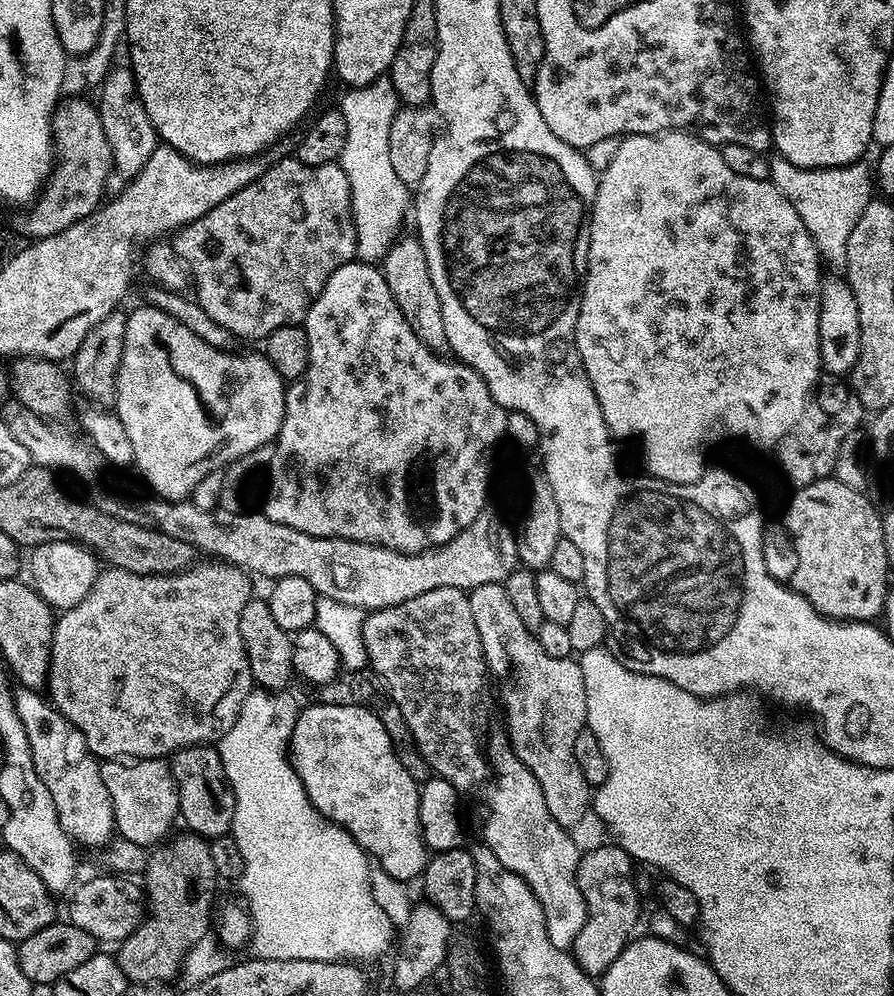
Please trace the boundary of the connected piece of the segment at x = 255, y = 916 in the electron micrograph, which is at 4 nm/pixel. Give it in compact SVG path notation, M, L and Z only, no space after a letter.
M254 690L242 702L242 710L230 726L230 730L218 742L222 766L226 770L226 778L234 790L234 822L232 823L231 836L234 842L238 842L238 850L242 850L242 874L238 881L240 892L244 895L243 903L248 909L248 918L252 921L252 938L250 941L251 955L257 960L339 960L341 962L362 962L358 960L372 960L380 956L388 947L393 947L392 924L407 925L414 907L414 899L408 893L409 885L403 880L386 874L379 866L370 863L368 853L354 842L354 838L340 824L328 820L312 804L302 782L298 778L296 769L290 759L290 745L292 743L292 731L296 721L298 703L292 696L287 696L287 691Z

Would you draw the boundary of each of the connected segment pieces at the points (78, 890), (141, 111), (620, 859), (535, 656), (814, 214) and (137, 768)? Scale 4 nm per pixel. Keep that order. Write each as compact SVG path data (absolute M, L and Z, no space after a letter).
M120 874L109 875L96 876L84 883L81 881L75 887L75 890L71 893L71 896L73 896L70 902L70 916L68 916L68 920L69 923L78 926L80 930L86 931L86 934L90 934L99 943L114 942L114 944L118 944L128 937L143 920L146 912L146 894L137 881Z
M124 63L113 65L103 75L100 88L100 98L96 100L102 128L106 133L107 142L112 152L113 169L129 180L138 174L138 170L146 166L147 159L159 145L160 139L156 135L156 128L150 122L145 107L142 106L140 96L137 94L136 80L132 69Z
M607 842L601 848L592 848L585 851L578 862L576 871L576 881L578 890L582 890L582 898L588 907L588 917L578 930L578 938L574 938L570 949L570 955L576 961L576 965L593 978L603 977L604 971L616 961L618 954L622 952L625 944L633 939L632 927L640 920L640 900L636 897L636 892L632 889L632 867L634 861L629 856L626 849L620 847L619 843Z
M503 583L482 585L473 588L472 591L468 592L468 601L470 602L470 610L474 613L474 626L478 626L478 634L482 638L484 661L488 663L489 673L494 677L495 683L496 680L500 683L500 700L504 703L504 716L508 719L506 735L508 740L512 743L514 754L526 766L526 770L530 770L530 774L534 774L534 778L538 778L538 786L542 786L542 798L546 798L546 810L550 810L550 818L554 818L554 822L558 822L564 828L569 830L575 829L575 824L582 823L584 815L589 815L594 795L593 789L586 782L586 778L582 778L582 770L578 770L578 762L574 762L574 742L577 740L578 734L585 731L588 723L586 682L582 682L582 670L580 669L580 665L572 658L550 658L550 654L546 654L546 650L542 650L542 646L536 640L536 634L530 630L526 630L521 619L515 614Z
M776 154L770 160L772 185L798 210L798 218L810 230L821 261L829 269L843 270L847 265L846 246L854 226L868 203L874 199L874 172L864 162L841 168L799 168L794 162Z
M121 758L103 761L100 769L102 782L106 782L106 790L110 790L110 802L114 806L119 839L129 840L145 850L159 845L173 831L172 823L177 823L180 814L178 786L171 763L164 758Z

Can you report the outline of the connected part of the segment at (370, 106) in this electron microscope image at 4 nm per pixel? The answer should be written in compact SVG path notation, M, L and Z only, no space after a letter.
M390 78L375 80L361 88L348 88L345 93L338 104L338 111L342 114L342 118L346 118L346 150L342 150L338 163L350 182L356 260L379 265L390 250L390 246L401 235L400 227L404 224L404 215L407 212L409 215L410 212L409 185L404 184L402 178L398 178L398 174L394 174L394 165L390 163L390 126L402 105L394 90L394 82Z

